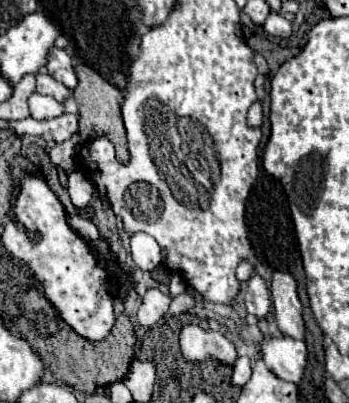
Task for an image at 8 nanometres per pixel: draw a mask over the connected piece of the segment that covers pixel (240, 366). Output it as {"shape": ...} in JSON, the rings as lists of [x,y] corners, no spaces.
{"shape":[[[238,357],[238,359],[236,359],[236,363],[234,363],[232,383],[242,387],[244,383],[248,383],[250,375],[252,375],[252,363],[250,363],[250,359],[248,359],[248,357]]]}

